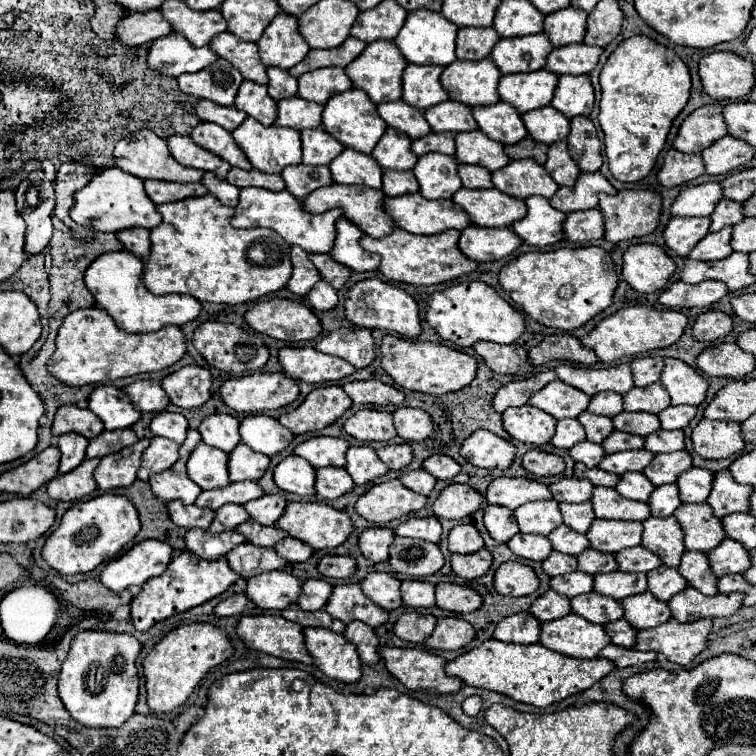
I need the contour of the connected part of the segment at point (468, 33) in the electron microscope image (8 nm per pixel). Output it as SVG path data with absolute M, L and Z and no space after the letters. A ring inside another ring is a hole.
M459 28L455 54L459 60L483 60L499 40L493 28Z

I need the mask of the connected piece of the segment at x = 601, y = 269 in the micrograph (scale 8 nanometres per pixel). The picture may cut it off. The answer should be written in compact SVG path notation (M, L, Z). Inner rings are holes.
M583 246L521 254L501 268L499 282L509 298L517 302L533 320L569 332L611 306L619 278L611 256L603 248Z

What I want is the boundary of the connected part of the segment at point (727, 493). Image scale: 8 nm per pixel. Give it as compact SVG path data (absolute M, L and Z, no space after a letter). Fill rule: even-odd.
M721 470L715 474L707 502L717 518L725 518L727 514L733 512L749 512L751 494L753 494L753 486L741 486L733 480L729 470Z

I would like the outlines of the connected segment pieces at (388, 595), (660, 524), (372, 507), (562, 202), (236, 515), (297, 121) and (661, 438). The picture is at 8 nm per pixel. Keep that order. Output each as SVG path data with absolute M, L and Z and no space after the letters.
M371 572L365 576L365 580L361 580L363 594L385 610L395 610L403 604L399 586L401 582L385 572Z
M647 518L643 522L643 546L651 552L655 552L665 566L677 568L681 562L681 556L685 552L683 544L683 530L679 522L669 518Z
M389 480L383 484L375 484L367 494L363 494L357 500L355 510L369 522L385 524L395 518L417 512L425 504L425 496L405 488L399 480Z
M581 174L575 182L575 186L567 188L561 186L557 194L549 200L555 210L561 210L565 214L577 212L577 210L589 210L599 204L599 194L615 194L617 190L611 186L611 182L601 174Z
M227 504L227 506L221 506L217 510L217 516L209 528L209 532L213 534L219 534L219 532L225 532L225 530L235 530L239 524L247 522L251 516L245 514L245 508L243 506L233 506L233 504Z
M291 96L279 102L279 116L275 120L275 126L289 126L295 130L317 128L321 126L321 112L323 104L309 102L301 96Z
M657 430L645 438L645 450L653 454L677 452L685 448L683 430Z

